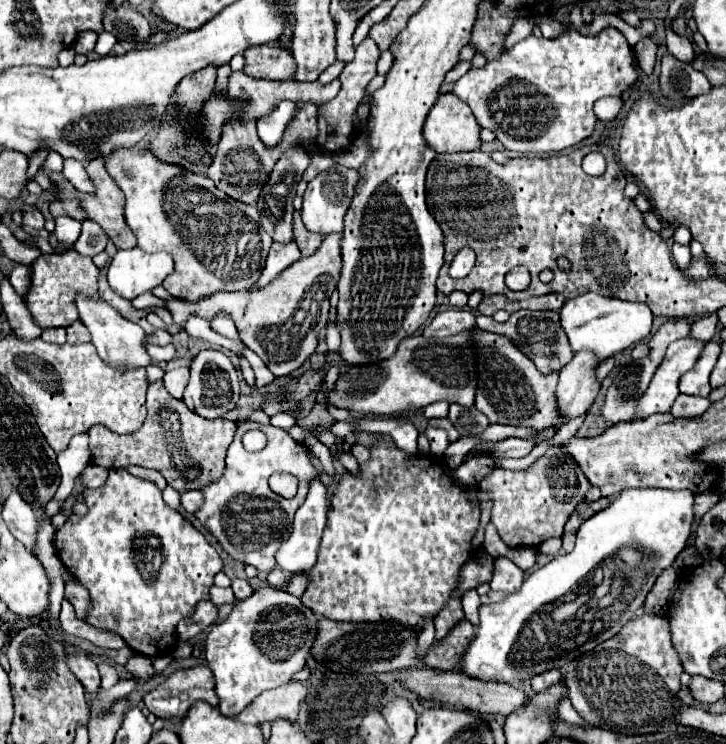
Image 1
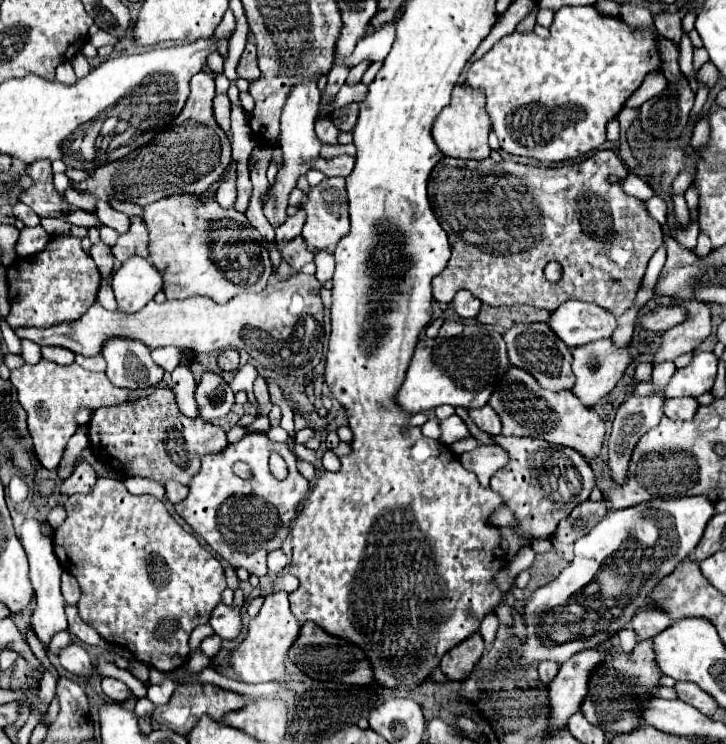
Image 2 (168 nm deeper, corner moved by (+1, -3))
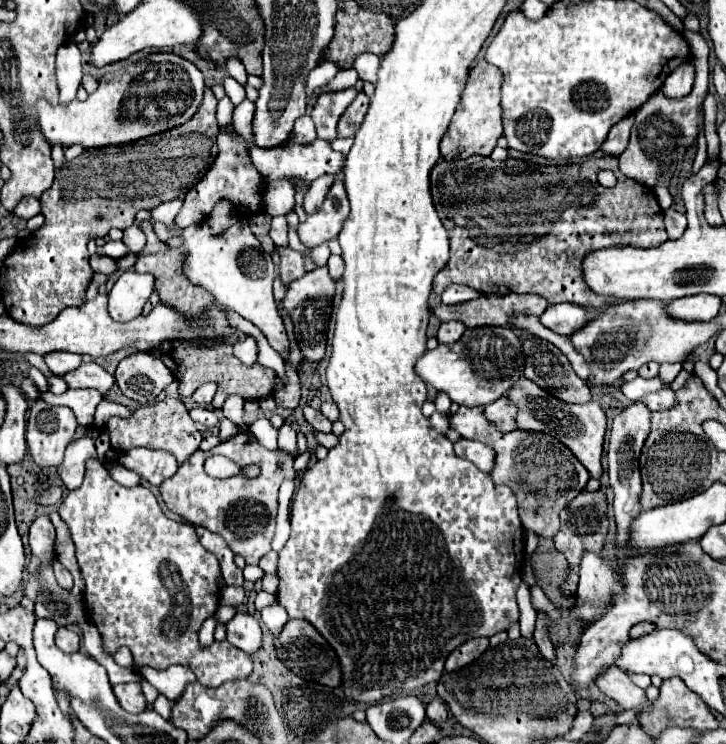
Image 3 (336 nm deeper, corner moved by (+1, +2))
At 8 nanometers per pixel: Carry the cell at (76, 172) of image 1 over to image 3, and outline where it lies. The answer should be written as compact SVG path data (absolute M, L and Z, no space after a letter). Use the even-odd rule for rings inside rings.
M133 224L127 230L123 230L123 244L129 248L131 254L141 254L141 250L145 248L145 234L139 228L139 224Z

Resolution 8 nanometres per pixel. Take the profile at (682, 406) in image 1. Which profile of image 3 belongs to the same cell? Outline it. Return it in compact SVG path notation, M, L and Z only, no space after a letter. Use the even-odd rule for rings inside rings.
M663 388L655 394L647 394L641 400L649 410L669 410L675 404L675 392L671 388Z

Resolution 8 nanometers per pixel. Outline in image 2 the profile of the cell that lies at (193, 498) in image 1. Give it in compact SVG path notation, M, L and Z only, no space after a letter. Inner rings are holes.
M167 483L165 489L167 489L167 499L169 499L173 505L181 503L181 501L189 495L189 487L179 485L179 483Z

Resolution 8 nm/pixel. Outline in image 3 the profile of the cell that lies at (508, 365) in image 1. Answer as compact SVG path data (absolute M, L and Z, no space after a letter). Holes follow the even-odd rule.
M521 378L517 386L511 388L509 398L519 406L519 422L517 428L533 430L533 432L545 432L551 434L553 438L559 438L573 454L575 458L587 468L587 472L593 478L601 478L603 468L601 468L601 454L603 454L603 438L607 430L607 418L603 408L597 402L589 404L567 404L551 398L547 390L539 390L535 382Z

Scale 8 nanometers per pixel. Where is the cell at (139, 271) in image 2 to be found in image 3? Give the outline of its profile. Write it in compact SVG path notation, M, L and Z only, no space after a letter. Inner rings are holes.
M127 270L119 276L109 292L109 314L117 322L135 320L153 292L155 278L149 274L139 274Z

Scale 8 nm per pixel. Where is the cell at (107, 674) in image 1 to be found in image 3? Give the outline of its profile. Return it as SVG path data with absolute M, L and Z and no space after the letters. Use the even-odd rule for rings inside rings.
M131 682L131 684L117 684L113 686L113 692L119 700L119 704L131 712L131 714L141 714L147 710L147 702L145 702L145 696L141 692L141 684L137 682Z

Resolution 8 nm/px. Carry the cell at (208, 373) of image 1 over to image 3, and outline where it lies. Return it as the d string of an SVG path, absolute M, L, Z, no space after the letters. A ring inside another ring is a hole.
M209 382L209 384L199 386L199 388L193 392L191 398L193 398L199 406L209 406L211 400L213 400L213 396L215 396L215 392L217 392L217 386L215 386L213 382Z

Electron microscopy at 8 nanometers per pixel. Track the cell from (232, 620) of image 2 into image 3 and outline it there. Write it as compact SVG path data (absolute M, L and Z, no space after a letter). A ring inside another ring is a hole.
M237 612L231 622L227 622L227 640L247 654L255 654L261 648L261 626L255 616Z

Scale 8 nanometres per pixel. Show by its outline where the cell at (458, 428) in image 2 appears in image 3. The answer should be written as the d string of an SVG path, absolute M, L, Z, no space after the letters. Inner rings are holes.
M459 406L459 410L451 416L451 428L457 430L463 438L479 440L495 450L495 466L491 470L491 478L495 484L507 484L519 504L519 518L527 530L543 538L553 538L559 530L559 512L575 494L579 494L587 480L589 472L581 466L581 462L571 454L567 446L563 446L557 438L539 432L513 430L503 434L485 418L485 408L467 408Z

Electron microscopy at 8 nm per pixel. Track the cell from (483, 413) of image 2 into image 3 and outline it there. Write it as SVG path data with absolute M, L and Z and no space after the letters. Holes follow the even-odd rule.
M499 398L491 404L485 406L485 414L487 418L491 418L491 422L495 422L495 426L499 426L501 430L515 430L515 418L517 418L517 406L507 398Z

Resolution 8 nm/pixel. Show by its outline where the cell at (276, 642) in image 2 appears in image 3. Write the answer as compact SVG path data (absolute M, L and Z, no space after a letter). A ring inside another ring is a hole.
M279 602L273 604L273 606L263 608L263 610L261 610L261 618L263 618L263 624L267 626L267 630L269 630L273 636L277 636L277 634L283 630L285 622L289 620L287 612L283 610L283 606L279 606Z

